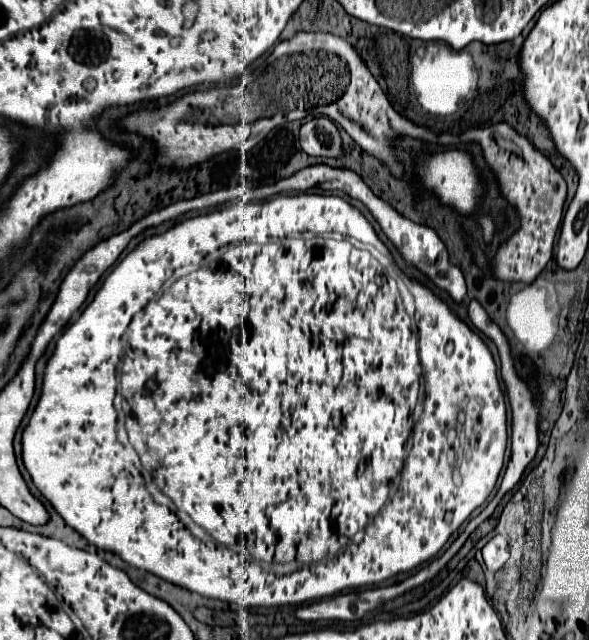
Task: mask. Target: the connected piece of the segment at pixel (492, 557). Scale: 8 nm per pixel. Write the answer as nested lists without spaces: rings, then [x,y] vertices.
[[[495,535],[485,547],[483,547],[483,561],[489,571],[501,569],[509,559],[509,545],[503,535]]]

